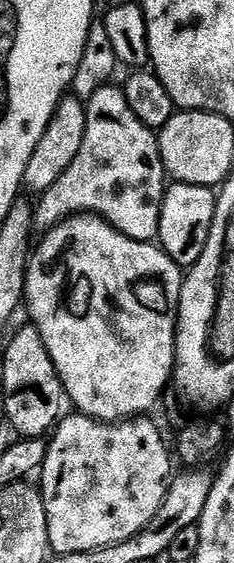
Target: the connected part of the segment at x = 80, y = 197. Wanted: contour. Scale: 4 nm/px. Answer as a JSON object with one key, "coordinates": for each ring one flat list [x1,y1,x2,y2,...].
{"coordinates":[[106,85,86,100,87,120,81,153,49,189,38,196,35,226,50,229,84,213,107,220,125,237,142,243,158,240,163,195,169,176,159,152,156,132,145,126,129,107,122,86]]}

